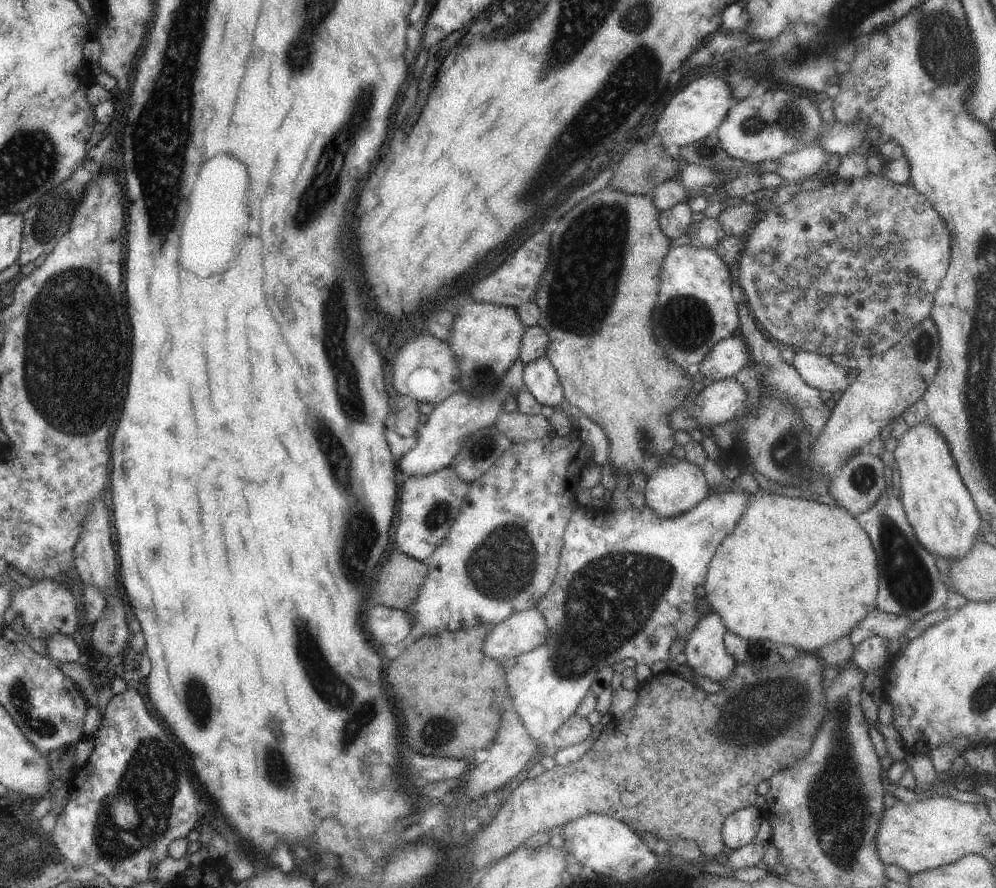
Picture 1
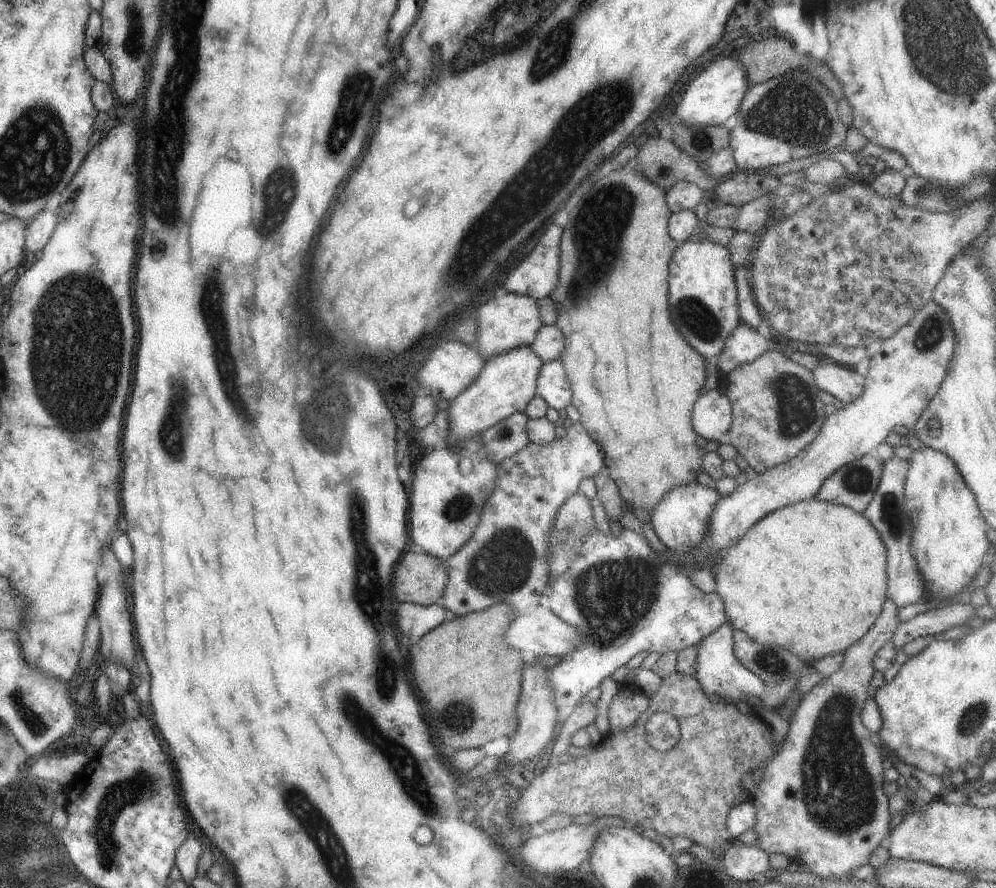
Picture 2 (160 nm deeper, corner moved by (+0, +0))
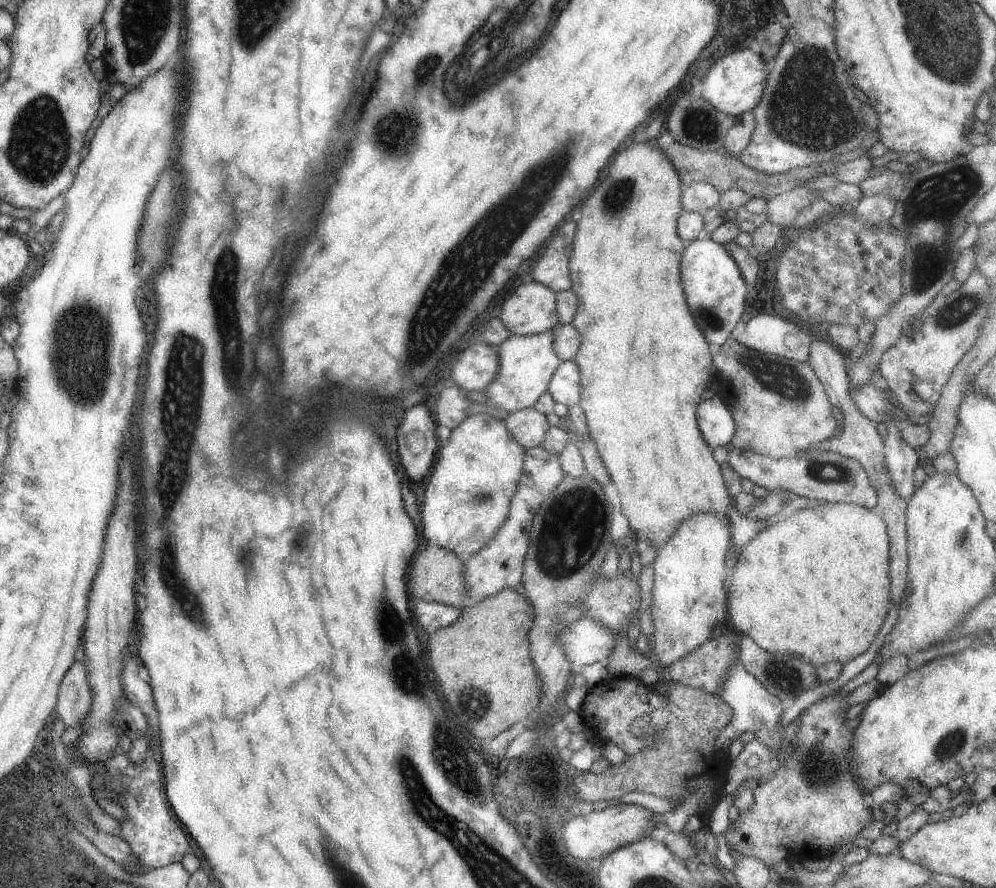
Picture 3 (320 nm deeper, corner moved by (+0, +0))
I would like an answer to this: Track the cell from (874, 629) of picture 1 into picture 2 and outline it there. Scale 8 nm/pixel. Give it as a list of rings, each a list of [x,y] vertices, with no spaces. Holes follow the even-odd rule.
[[[951,603],[937,609],[928,609],[919,612],[915,617],[900,622],[893,631],[890,641],[893,646],[901,651],[901,647],[918,636],[933,636],[952,626],[963,626],[965,622],[974,616],[974,608],[968,604]]]

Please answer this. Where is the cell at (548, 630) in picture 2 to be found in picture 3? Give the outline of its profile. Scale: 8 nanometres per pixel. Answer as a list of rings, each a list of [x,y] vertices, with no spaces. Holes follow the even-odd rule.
[[[585,618],[560,630],[556,641],[575,670],[595,661],[605,662],[616,644],[614,634],[604,624]]]

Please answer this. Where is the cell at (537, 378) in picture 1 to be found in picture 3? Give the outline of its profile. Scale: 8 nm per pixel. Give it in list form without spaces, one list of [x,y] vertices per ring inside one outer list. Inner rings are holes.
[[[561,361],[559,367],[553,372],[549,379],[546,391],[554,400],[572,407],[578,404],[580,399],[580,372],[577,365],[571,361]]]

